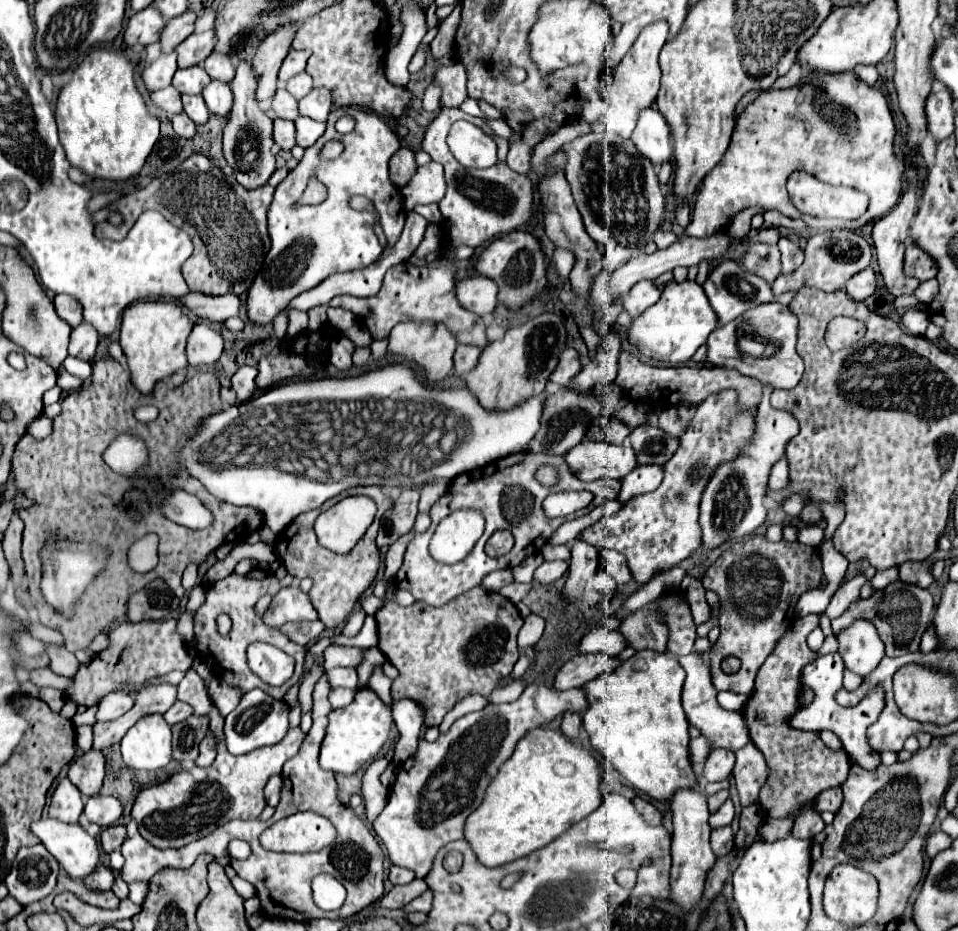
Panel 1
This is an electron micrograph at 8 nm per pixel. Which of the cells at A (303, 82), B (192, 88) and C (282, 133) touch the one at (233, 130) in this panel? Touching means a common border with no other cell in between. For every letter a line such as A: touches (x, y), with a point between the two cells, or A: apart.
A: apart
B: apart
C: touches (272, 128)

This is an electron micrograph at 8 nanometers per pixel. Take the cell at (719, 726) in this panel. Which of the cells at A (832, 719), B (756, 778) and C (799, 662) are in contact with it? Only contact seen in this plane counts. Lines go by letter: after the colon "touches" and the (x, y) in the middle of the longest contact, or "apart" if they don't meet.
A: apart
B: touches (742, 747)
C: touches (746, 725)

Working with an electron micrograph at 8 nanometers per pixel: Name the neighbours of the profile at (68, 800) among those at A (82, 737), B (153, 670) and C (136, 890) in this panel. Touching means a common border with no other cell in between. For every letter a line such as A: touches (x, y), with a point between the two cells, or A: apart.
A: apart
B: apart
C: apart

